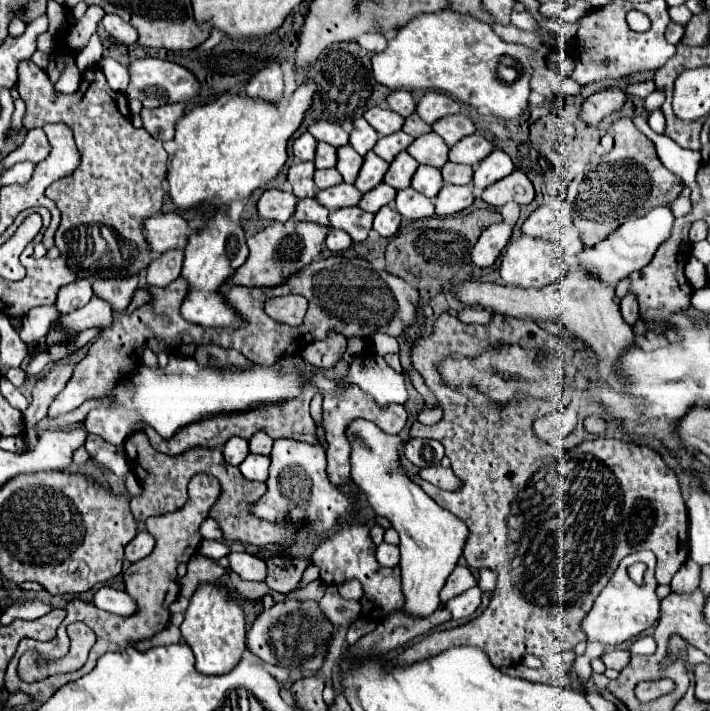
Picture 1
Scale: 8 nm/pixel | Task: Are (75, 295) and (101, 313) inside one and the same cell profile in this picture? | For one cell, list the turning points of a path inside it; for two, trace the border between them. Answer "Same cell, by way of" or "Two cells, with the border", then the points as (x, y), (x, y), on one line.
Two cells, with the border (61, 315), (69, 314), (73, 311), (82, 309), (85, 305), (87, 305), (87, 303), (90, 303), (92, 301), (92, 298), (94, 296)

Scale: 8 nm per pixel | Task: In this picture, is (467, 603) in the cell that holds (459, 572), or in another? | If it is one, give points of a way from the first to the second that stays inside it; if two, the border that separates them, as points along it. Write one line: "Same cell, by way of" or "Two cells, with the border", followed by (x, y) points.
Two cells, with the border (445, 604), (447, 601), (450, 601), (453, 597), (456, 597), (457, 595), (463, 593), (463, 591), (466, 591), (471, 587), (478, 586)

